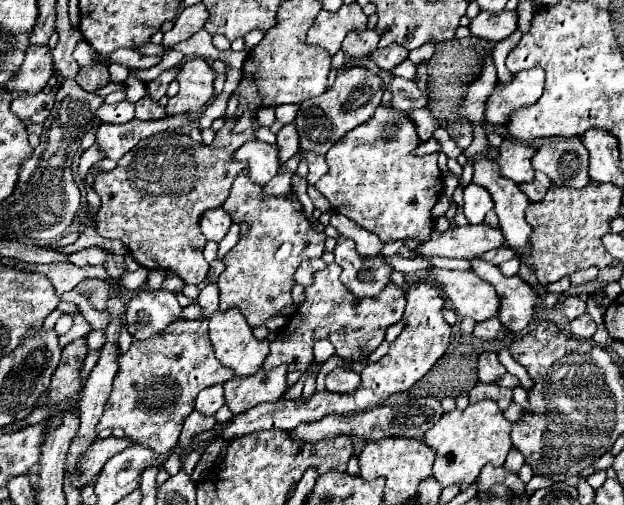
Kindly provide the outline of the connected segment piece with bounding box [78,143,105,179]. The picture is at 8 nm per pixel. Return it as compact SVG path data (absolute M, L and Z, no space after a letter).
M94 144L88 150L86 150L79 161L79 174L84 179L89 171L89 169L101 159L105 158L104 152L100 150L100 146L98 144Z

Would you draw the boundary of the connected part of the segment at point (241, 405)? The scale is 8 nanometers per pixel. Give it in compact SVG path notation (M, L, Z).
M278 366L272 372L260 370L256 376L234 376L224 384L226 406L234 412L246 412L262 402L276 402L286 392L286 366Z

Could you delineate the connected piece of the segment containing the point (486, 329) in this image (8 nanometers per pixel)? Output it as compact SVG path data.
M498 318L494 320L482 320L476 324L474 328L474 336L482 338L482 340L496 340L496 338L504 338L508 332L502 328L502 324L498 322Z

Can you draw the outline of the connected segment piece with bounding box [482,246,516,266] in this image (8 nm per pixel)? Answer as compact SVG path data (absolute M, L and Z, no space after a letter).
M504 246L504 248L496 248L492 252L486 252L482 258L488 260L488 262L492 262L492 264L496 264L496 266L500 266L502 262L512 260L514 256L516 256L516 252L512 248L508 248L508 246Z

